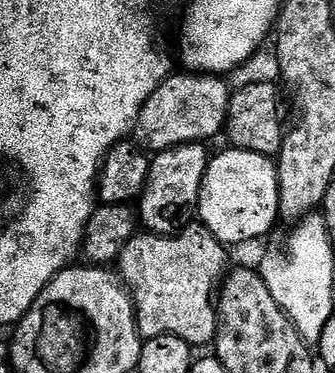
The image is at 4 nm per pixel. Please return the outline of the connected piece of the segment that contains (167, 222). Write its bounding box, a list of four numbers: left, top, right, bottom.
[140,143,212,235]

